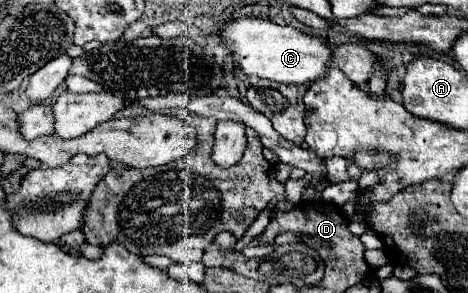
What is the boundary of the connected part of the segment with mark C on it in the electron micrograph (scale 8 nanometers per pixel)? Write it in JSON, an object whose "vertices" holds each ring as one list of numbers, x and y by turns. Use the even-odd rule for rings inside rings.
{"vertices":[[244,17,226,23,220,29,220,39,226,43,234,63,244,75,256,75,276,83,312,83,324,75,330,59,330,49,320,37,306,35,292,27,280,27,258,17]]}

